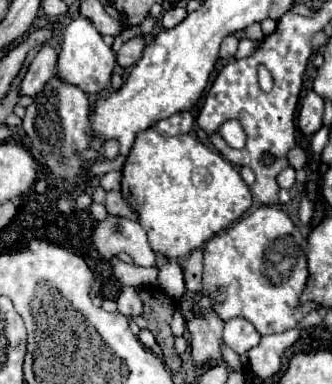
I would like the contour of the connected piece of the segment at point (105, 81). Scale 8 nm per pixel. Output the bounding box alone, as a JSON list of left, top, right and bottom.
[57,17,115,95]

